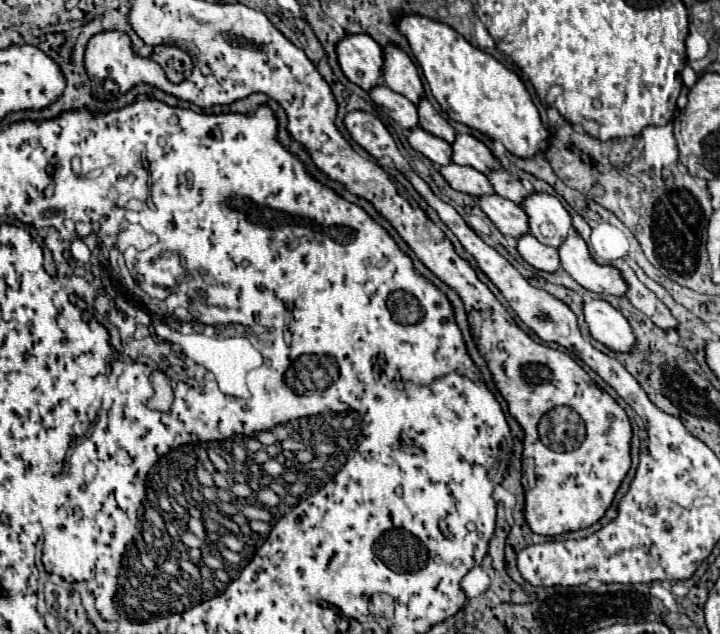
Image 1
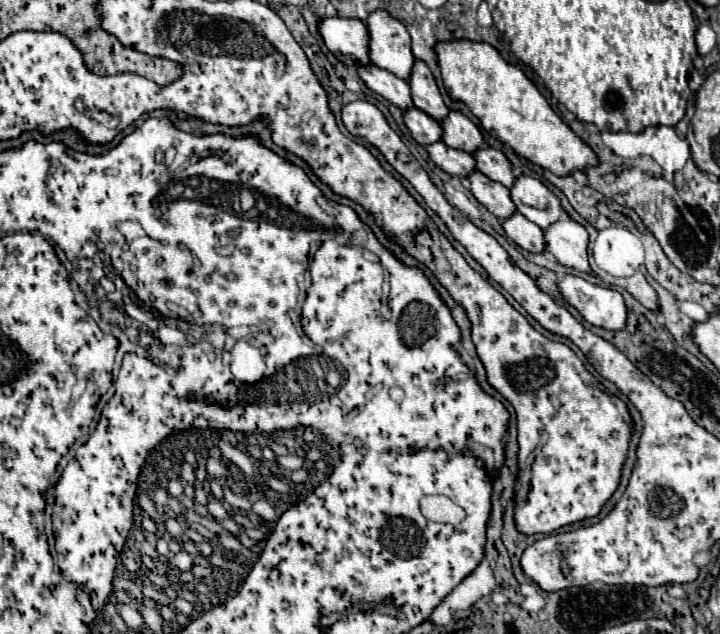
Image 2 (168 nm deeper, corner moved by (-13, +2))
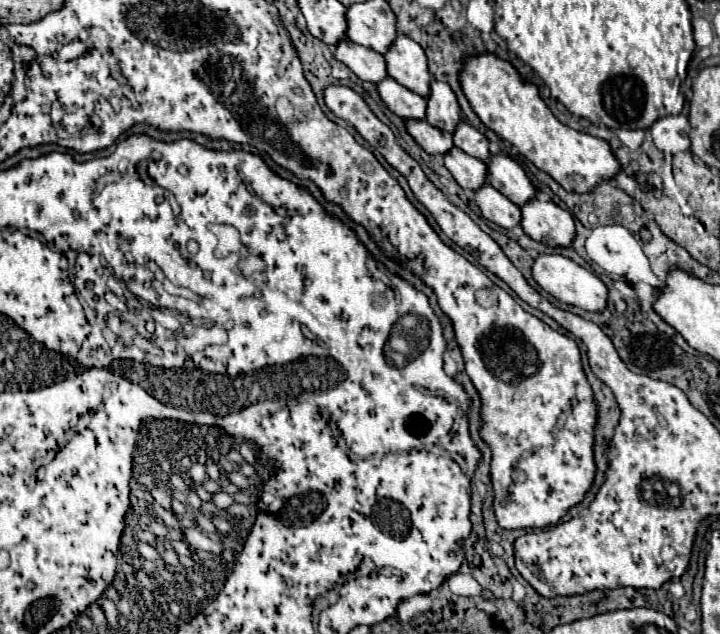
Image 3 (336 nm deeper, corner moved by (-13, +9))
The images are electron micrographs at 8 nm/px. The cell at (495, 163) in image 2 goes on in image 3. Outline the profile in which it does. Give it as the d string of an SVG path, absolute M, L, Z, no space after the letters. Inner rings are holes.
M459 122L459 128L453 134L453 142L457 148L461 148L465 154L479 158L483 162L491 160L491 152L489 152L489 140L475 130L469 122Z

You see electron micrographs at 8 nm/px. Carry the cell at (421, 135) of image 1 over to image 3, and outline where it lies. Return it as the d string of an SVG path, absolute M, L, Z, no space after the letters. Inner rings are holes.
M385 78L383 82L377 84L377 88L381 94L381 100L399 118L403 118L403 120L425 120L427 102L419 94L403 88L393 78Z

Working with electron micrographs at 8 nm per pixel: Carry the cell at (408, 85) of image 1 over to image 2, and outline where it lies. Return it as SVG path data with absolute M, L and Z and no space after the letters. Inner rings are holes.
M383 9L373 11L365 25L369 31L371 63L407 81L415 57L411 53L411 37L405 25Z

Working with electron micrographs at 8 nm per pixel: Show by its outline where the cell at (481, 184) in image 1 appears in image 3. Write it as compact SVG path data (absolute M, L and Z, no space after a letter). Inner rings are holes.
M405 120L407 132L413 136L413 140L431 156L443 156L447 154L455 144L453 136L449 132L443 132L439 128L433 128L427 122L421 120Z

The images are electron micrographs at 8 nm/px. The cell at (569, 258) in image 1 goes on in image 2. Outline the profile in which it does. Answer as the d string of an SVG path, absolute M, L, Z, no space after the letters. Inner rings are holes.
M571 219L555 221L555 223L551 223L551 227L543 229L543 241L545 241L545 249L561 265L591 273L591 267L587 263L589 235L583 225L579 225Z

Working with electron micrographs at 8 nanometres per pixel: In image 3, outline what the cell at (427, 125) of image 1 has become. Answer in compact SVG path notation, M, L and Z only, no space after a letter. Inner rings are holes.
M399 34L395 44L385 54L385 60L387 72L393 80L423 98L429 98L433 76L427 68L427 56L415 40Z

